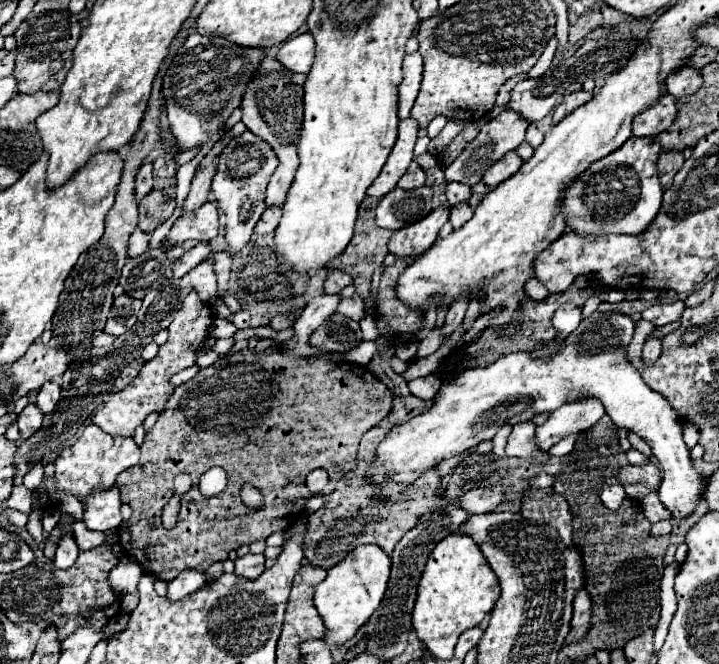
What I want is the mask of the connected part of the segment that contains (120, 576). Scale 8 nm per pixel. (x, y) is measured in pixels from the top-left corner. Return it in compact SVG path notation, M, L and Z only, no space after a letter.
M126 558L110 572L110 584L118 594L130 594L136 592L142 574L144 574L142 566L132 558Z

